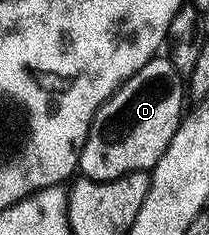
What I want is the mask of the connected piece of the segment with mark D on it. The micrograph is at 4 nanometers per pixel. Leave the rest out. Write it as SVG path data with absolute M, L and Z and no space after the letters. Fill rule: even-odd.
M166 56L152 57L149 63L145 63L145 67L141 67L128 81L124 81L97 111L87 142L79 156L78 172L84 177L90 177L92 181L112 181L127 173L154 169L185 116L183 101L185 102L185 81L180 71Z

